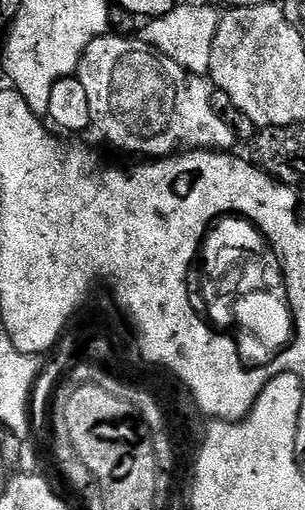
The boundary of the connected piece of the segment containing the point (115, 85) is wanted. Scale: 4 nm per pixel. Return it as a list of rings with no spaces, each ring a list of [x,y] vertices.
[[[101,36],[93,38],[87,46],[84,47],[84,53],[78,65],[78,81],[80,83],[80,93],[88,105],[88,117],[91,125],[100,129],[100,134],[112,146],[117,146],[120,150],[129,150],[132,154],[144,154],[149,159],[167,158],[169,154],[179,154],[185,150],[218,150],[228,152],[233,149],[236,138],[232,135],[232,130],[212,111],[208,104],[208,90],[205,79],[200,76],[193,76],[181,66],[173,66],[171,62],[157,56],[151,49],[145,48],[139,41],[131,42],[128,38],[108,38]]]

